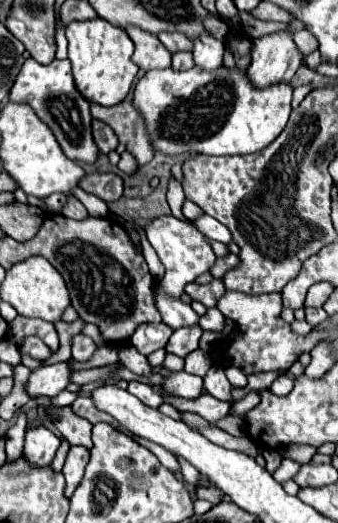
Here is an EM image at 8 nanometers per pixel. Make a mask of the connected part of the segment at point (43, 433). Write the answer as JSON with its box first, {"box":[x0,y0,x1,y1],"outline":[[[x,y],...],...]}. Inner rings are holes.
{"box":[22,427,60,467],"outline":[[[38,427],[34,431],[28,429],[22,455],[32,467],[46,467],[52,463],[58,447],[60,447],[60,441],[50,429],[46,427]]]}

